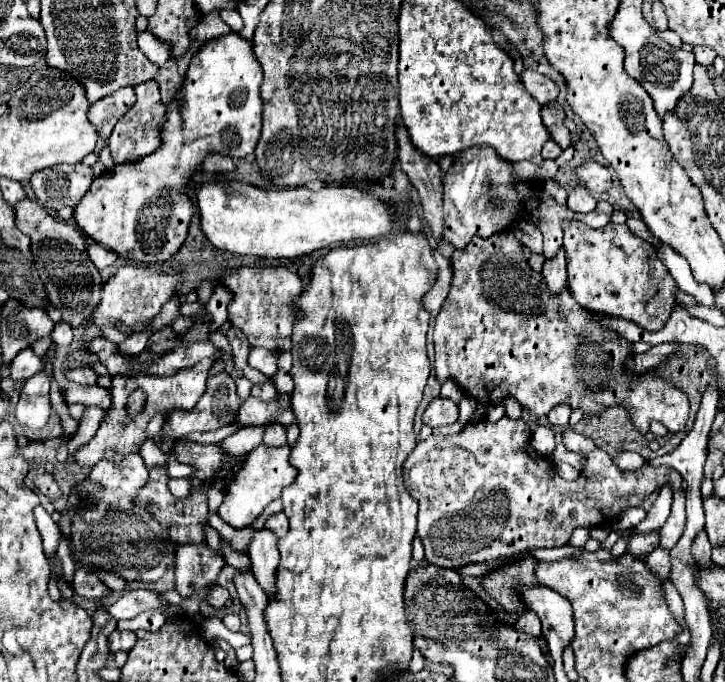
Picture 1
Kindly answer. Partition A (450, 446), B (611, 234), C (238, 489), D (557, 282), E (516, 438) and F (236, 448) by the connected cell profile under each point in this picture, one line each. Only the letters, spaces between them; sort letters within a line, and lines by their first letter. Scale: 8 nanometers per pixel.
A E
B
C
D
F

